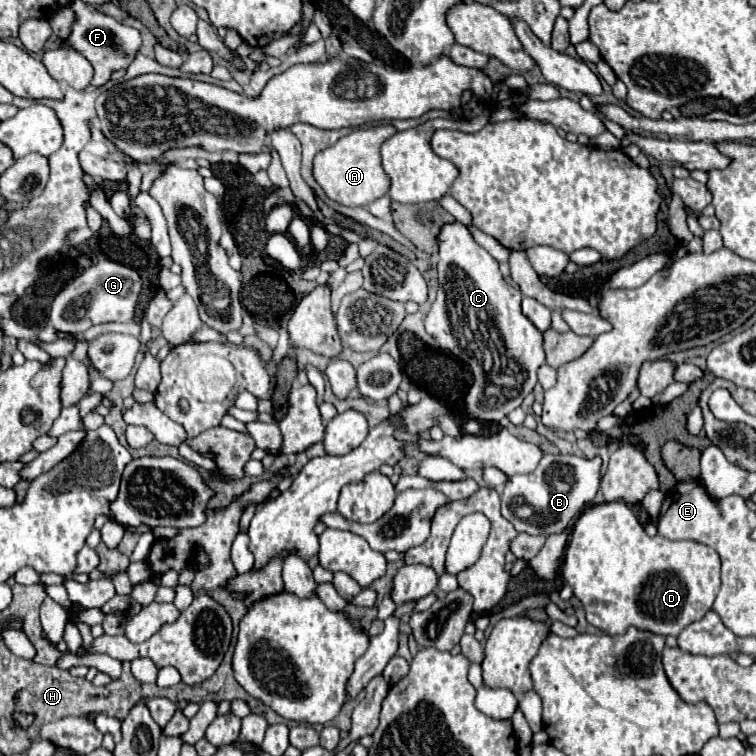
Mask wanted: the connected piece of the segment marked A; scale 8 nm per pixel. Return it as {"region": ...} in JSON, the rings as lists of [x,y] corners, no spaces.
{"region":[[[382,124],[372,128],[358,128],[340,138],[334,146],[322,150],[314,158],[314,178],[326,192],[326,196],[342,206],[366,206],[380,196],[388,194],[390,180],[384,174],[380,162],[380,146],[394,134],[394,126]]]}

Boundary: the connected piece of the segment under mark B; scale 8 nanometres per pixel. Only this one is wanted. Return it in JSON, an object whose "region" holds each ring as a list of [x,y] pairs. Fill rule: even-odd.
{"region":[[[546,454],[536,472],[524,474],[524,476],[512,476],[506,482],[506,488],[502,492],[502,516],[514,524],[518,532],[532,534],[532,536],[548,536],[548,534],[560,534],[560,530],[568,530],[570,524],[586,510],[586,506],[594,500],[602,476],[602,458],[584,458],[576,454]],[[528,504],[534,508],[534,514],[538,514],[536,520],[520,520],[514,514],[514,506]]]}

